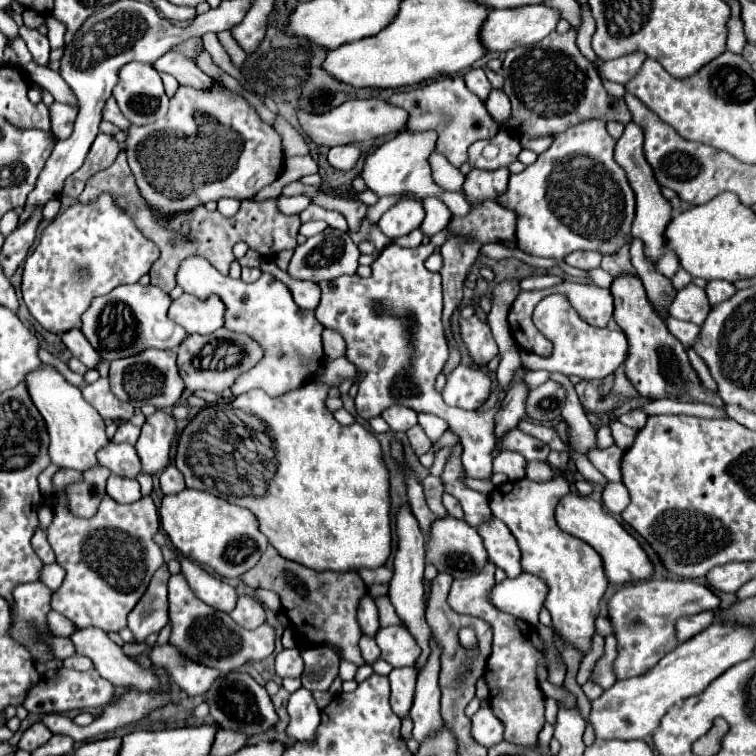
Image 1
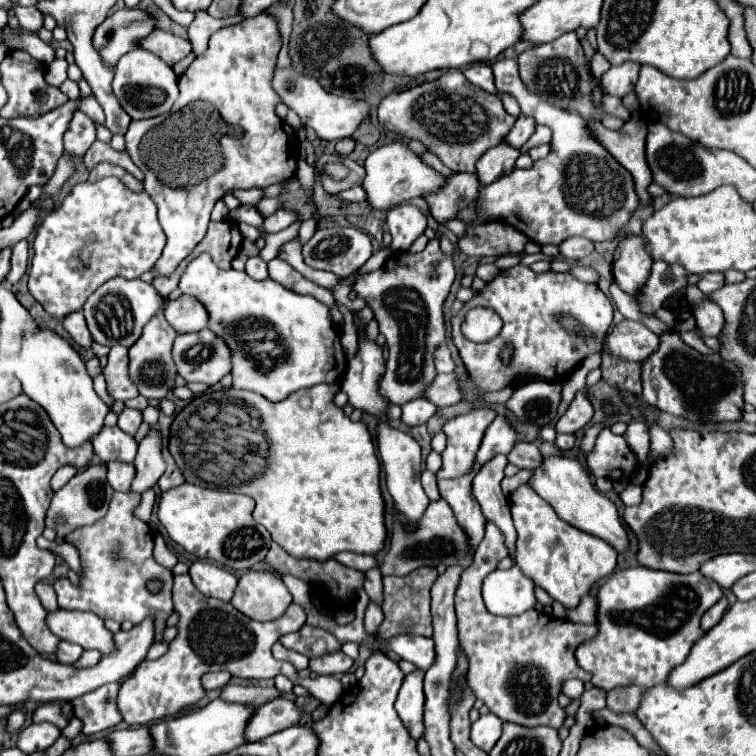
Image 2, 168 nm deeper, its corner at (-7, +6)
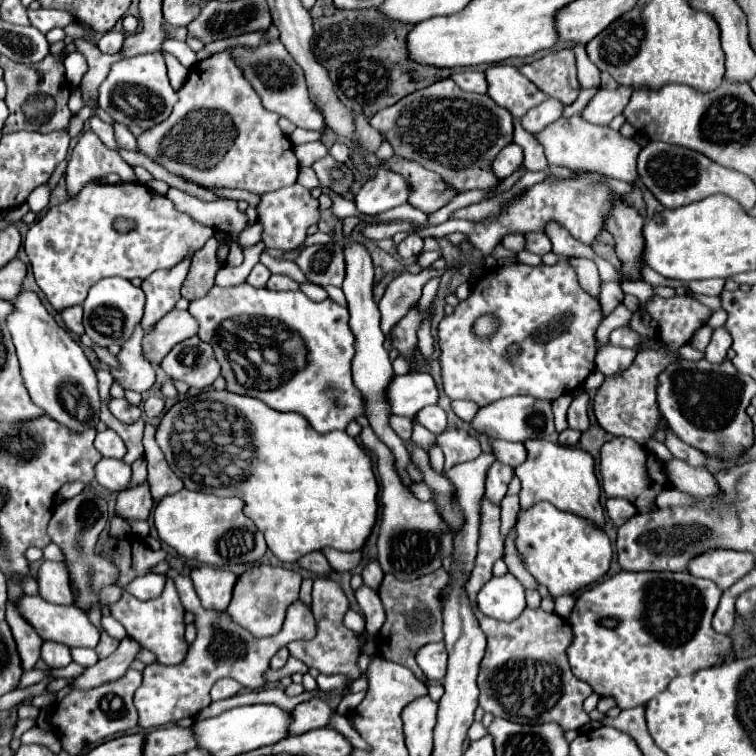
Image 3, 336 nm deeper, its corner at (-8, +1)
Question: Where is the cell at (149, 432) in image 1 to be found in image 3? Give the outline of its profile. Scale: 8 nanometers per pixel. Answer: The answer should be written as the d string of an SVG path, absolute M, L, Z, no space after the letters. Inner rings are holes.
M146 483L136 489L124 489L118 495L116 515L126 521L146 521L152 507L154 507L154 501L150 495L150 487Z

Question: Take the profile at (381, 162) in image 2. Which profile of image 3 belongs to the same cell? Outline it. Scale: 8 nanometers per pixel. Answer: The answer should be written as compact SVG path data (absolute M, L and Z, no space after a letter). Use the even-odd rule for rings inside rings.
M378 167L376 177L360 187L360 191L354 197L354 203L360 215L370 217L406 203L410 191L410 185L400 175L384 167Z

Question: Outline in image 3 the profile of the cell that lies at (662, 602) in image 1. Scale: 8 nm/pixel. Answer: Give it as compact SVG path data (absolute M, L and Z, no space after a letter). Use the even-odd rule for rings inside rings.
M620 571L592 589L578 595L576 605L568 617L574 639L566 649L572 673L586 681L596 695L612 697L620 709L646 705L656 693L662 693L678 675L696 673L698 669L720 665L734 659L732 641L712 629L712 615L718 607L722 591L714 581L692 577L688 571L648 571L632 573Z

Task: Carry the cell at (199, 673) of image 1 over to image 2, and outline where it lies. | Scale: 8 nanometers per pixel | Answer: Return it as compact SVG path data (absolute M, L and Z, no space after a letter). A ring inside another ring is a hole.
M221 670L221 672L207 672L201 682L203 682L205 690L219 690L229 682L229 678L231 678L231 674Z

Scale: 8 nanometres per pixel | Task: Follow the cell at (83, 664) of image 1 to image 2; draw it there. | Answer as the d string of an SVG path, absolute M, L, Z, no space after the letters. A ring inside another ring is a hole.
M65 640L59 642L59 648L57 648L57 660L59 662L73 664L75 660L79 660L81 654L83 654L83 648L79 648L77 644L71 644L71 642L65 642Z

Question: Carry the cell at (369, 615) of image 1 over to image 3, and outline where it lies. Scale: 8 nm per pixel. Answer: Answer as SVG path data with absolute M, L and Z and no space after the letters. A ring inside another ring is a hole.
M370 559L366 563L366 567L362 569L362 577L364 577L364 585L368 585L368 587L372 587L376 591L380 587L382 577L384 577L384 573L380 569L380 563L376 559Z

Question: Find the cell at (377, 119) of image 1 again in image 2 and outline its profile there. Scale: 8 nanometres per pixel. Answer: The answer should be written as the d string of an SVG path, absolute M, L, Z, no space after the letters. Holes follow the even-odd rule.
M283 68L283 70L275 70L273 76L273 88L279 94L281 102L285 102L287 106L291 106L303 124L307 124L309 128L315 130L315 134L321 140L341 140L341 138L351 138L353 132L357 132L357 128L371 116L371 106L367 104L367 100L357 100L357 98L341 98L341 96L333 96L329 92L325 92L323 88L319 88L317 80L303 76L299 72L295 72L293 68Z

